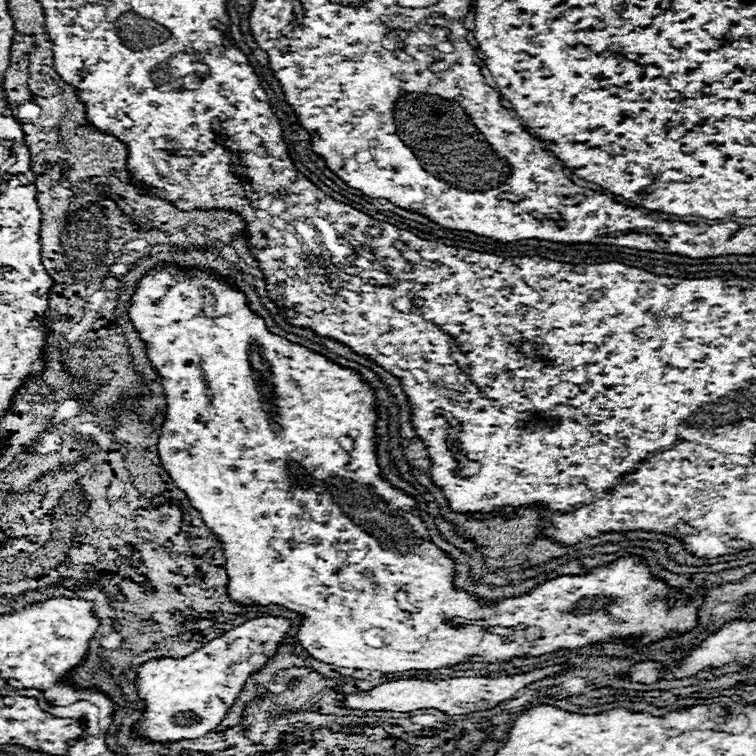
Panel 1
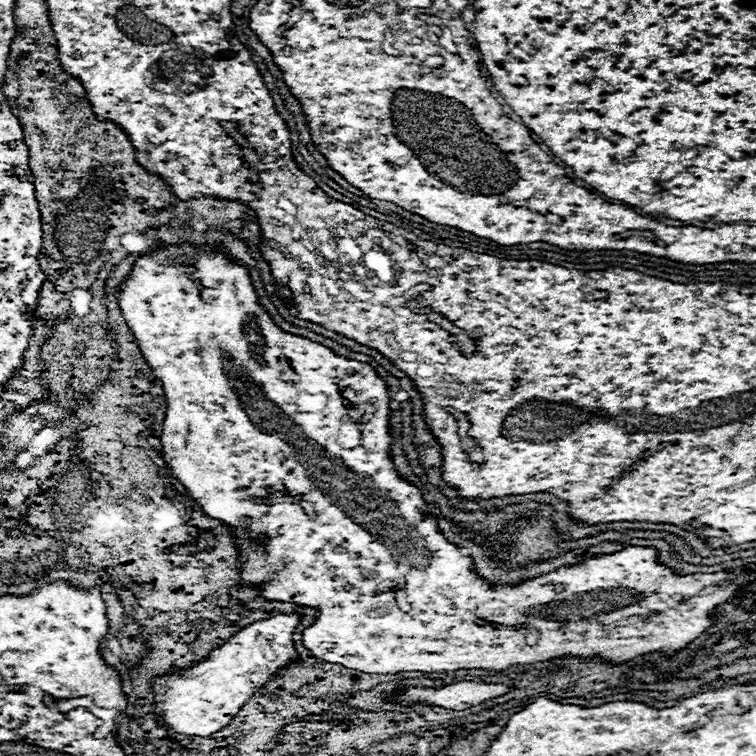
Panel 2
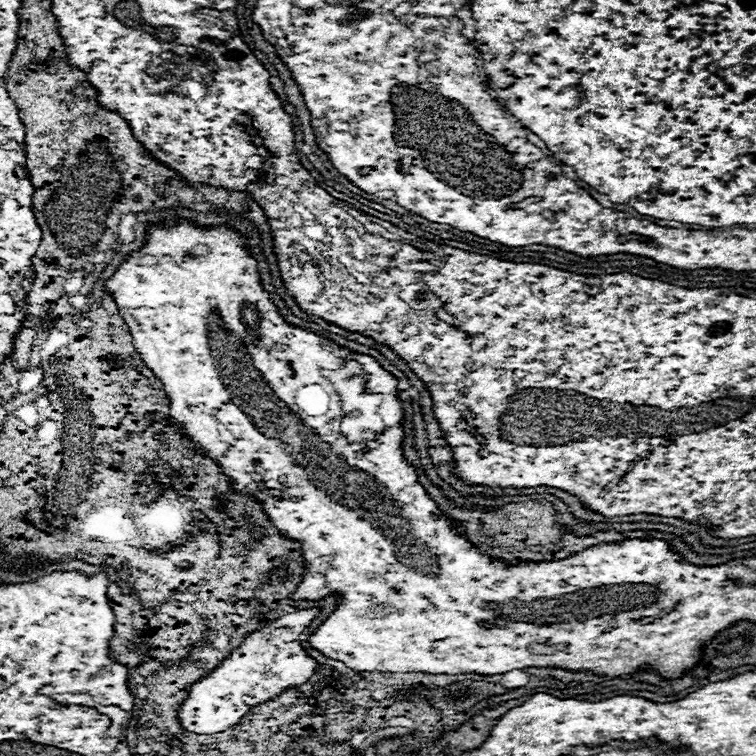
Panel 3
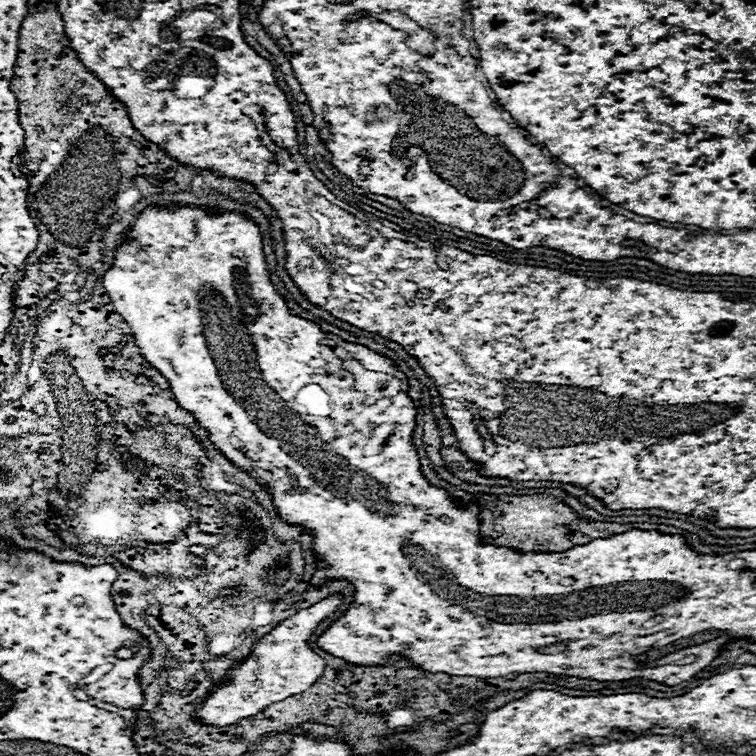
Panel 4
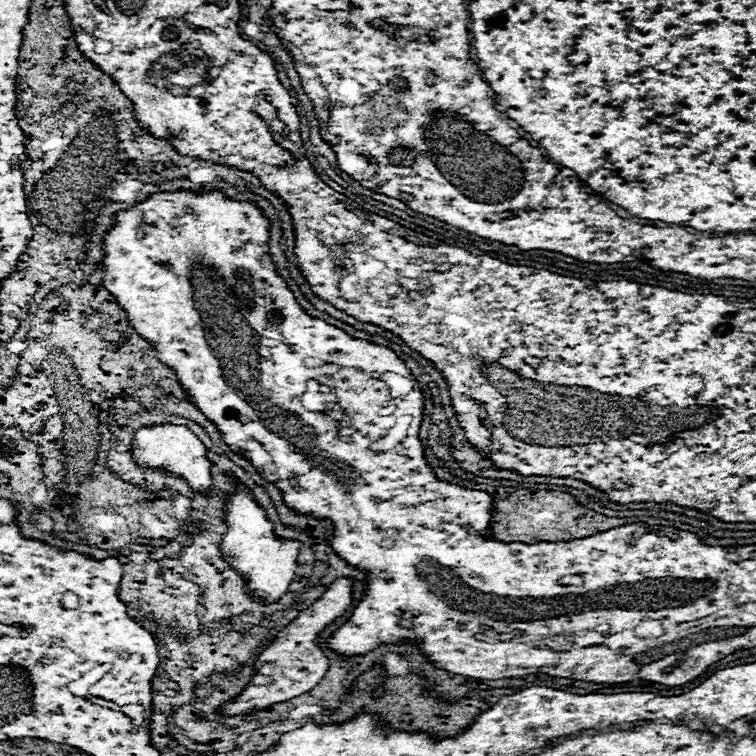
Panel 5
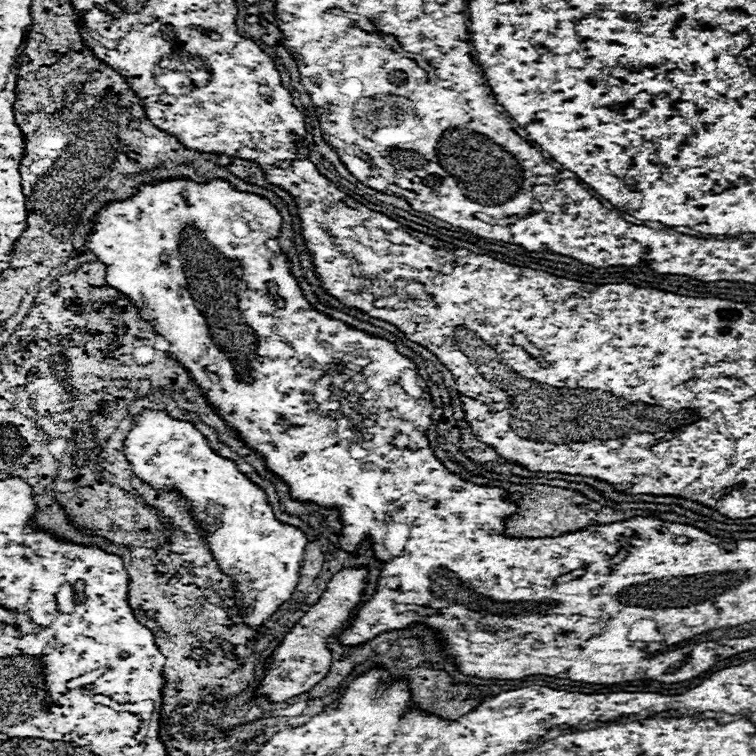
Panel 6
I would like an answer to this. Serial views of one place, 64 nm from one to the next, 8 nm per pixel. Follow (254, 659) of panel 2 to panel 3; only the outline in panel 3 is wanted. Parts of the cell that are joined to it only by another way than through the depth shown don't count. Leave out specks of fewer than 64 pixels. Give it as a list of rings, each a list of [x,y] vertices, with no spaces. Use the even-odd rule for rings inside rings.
[[[298,610],[294,614],[284,614],[274,622],[268,622],[262,628],[256,628],[252,632],[246,634],[244,642],[236,648],[232,648],[232,652],[206,676],[200,678],[198,682],[190,684],[188,694],[190,698],[184,698],[184,702],[180,704],[176,718],[180,720],[182,728],[188,732],[196,732],[196,734],[216,734],[216,732],[224,732],[226,728],[238,724],[238,720],[256,704],[272,700],[276,696],[280,696],[288,686],[302,686],[318,668],[318,662],[314,658],[310,658],[304,648],[300,646],[300,634],[304,632],[304,628],[314,620],[314,616],[318,614],[318,610]]]

